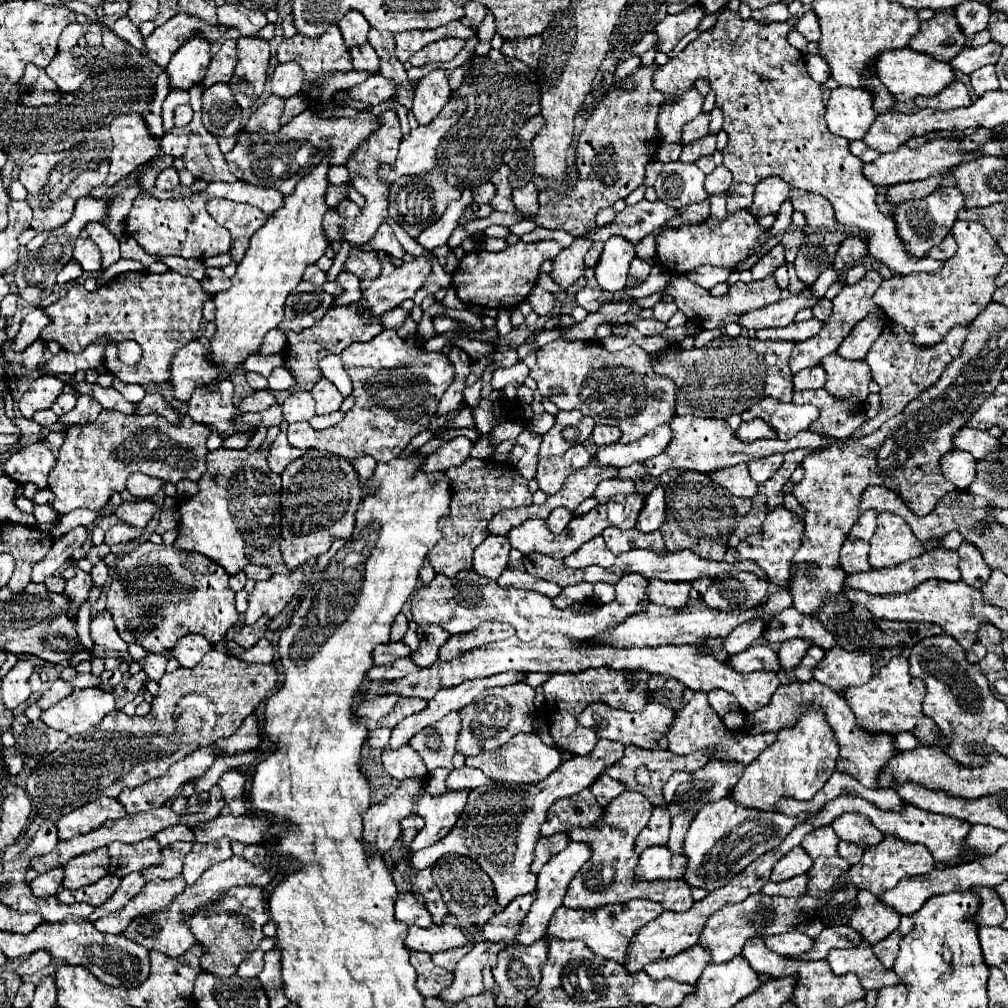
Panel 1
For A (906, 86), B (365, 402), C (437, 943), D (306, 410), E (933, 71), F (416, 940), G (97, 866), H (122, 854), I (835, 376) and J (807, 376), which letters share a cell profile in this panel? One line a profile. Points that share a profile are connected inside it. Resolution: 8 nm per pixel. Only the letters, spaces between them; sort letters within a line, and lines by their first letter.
A E
B
C F
D
G
H
I
J

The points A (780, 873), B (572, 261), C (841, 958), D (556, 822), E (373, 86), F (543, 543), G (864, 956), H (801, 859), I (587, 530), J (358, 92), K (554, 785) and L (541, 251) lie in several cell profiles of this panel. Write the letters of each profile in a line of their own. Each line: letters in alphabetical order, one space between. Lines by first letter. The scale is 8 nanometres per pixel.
A H
B
C G
D
E J
F I
K
L

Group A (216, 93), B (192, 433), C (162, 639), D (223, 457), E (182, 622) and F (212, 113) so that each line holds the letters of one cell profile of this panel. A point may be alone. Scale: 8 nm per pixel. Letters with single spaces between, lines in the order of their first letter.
A F
B
C E
D

